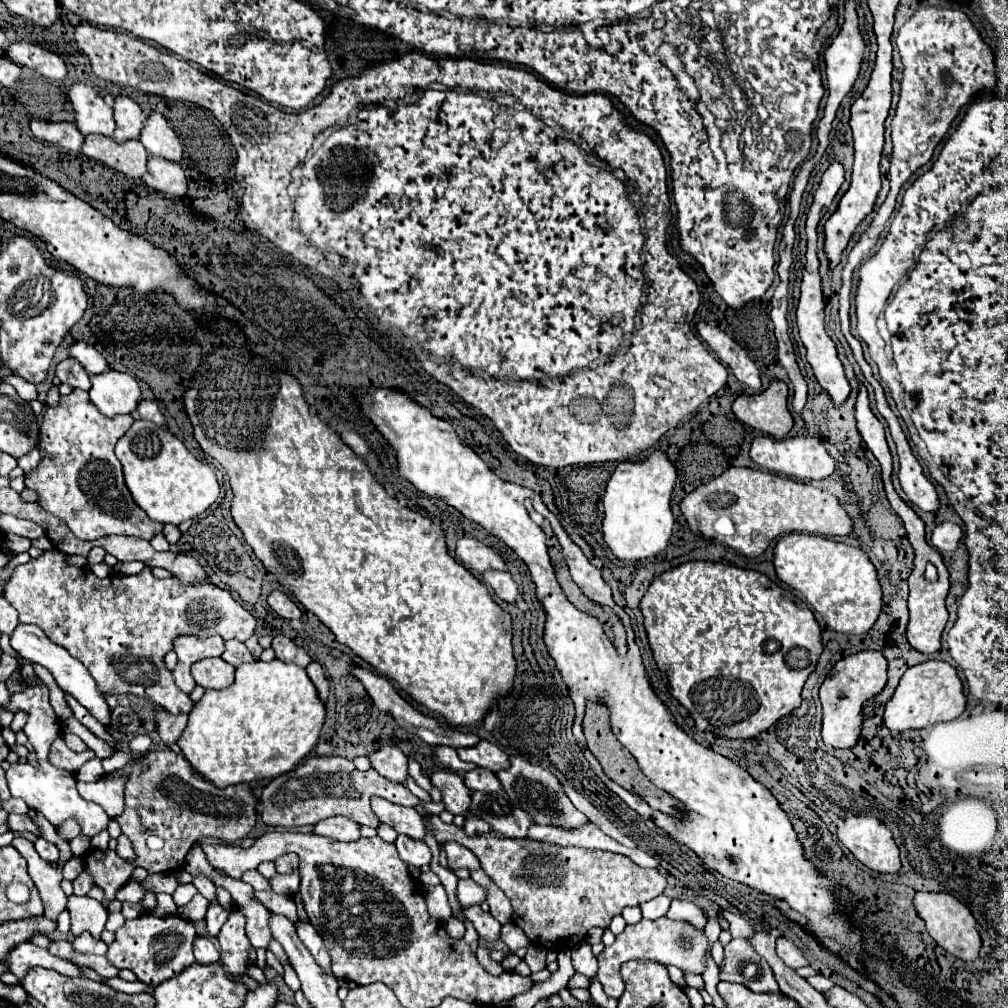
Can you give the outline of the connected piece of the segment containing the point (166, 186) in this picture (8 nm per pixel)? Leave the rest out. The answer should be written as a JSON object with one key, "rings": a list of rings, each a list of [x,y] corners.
{"rings":[[[160,156],[148,158],[148,170],[142,180],[156,192],[172,196],[184,196],[188,186],[180,164],[174,164],[172,160],[162,160]]]}

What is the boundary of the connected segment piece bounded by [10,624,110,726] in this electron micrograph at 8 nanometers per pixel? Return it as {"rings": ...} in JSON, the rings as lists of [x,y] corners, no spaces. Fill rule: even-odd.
{"rings":[[[18,624],[16,630],[10,636],[10,644],[12,648],[26,660],[30,660],[32,664],[40,664],[44,668],[48,668],[56,680],[56,684],[70,696],[74,696],[100,724],[108,726],[110,722],[110,706],[106,702],[106,696],[102,696],[102,692],[98,692],[98,686],[94,684],[94,678],[86,672],[86,666],[82,666],[76,658],[72,658],[62,646],[54,644],[38,626],[28,626],[28,624]]]}

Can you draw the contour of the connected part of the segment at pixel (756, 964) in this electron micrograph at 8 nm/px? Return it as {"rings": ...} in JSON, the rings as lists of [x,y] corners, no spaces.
{"rings":[[[732,938],[724,946],[720,980],[744,984],[752,992],[780,992],[770,966],[766,960],[762,960],[762,956],[754,952],[746,938]]]}

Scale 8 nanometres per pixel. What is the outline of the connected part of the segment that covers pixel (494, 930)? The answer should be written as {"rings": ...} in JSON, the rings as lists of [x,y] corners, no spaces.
{"rings":[[[470,906],[470,908],[464,908],[464,914],[474,924],[478,938],[482,942],[498,942],[500,940],[502,924],[490,912],[482,912],[480,906]]]}

